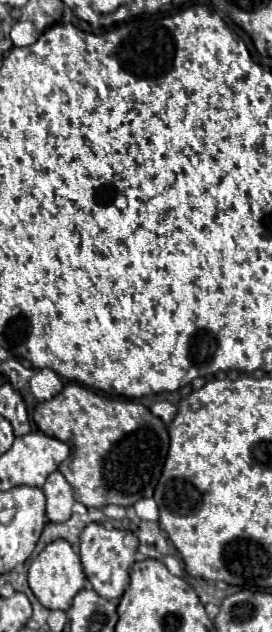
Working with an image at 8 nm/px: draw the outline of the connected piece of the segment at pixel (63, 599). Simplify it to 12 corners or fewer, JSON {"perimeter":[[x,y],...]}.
{"perimeter":[[58,539],[28,569],[46,609],[68,611],[84,589],[78,553]]}

